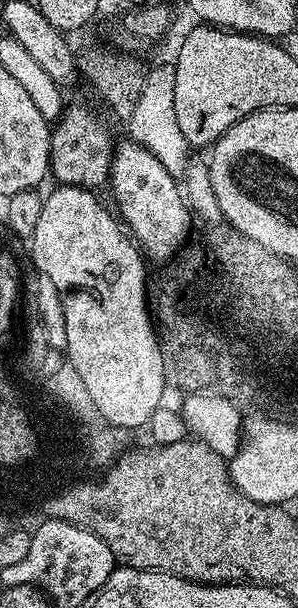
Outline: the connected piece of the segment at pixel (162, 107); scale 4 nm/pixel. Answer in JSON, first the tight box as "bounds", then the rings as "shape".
{"bounds":[128,65,190,178],"shape":[[[153,65],[144,75],[142,91],[138,96],[138,102],[129,111],[128,133],[129,139],[136,144],[143,145],[150,150],[164,166],[167,172],[175,178],[183,177],[190,162],[188,152],[190,145],[186,142],[176,123],[174,116],[174,74],[175,65]]]}

